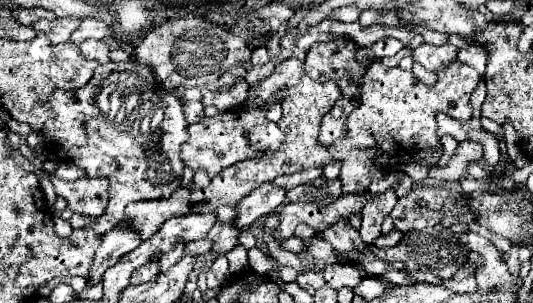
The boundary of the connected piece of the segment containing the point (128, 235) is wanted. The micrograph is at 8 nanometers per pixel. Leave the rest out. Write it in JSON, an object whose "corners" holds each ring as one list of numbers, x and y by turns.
{"corners":[[117,224,111,232,107,232,103,236,103,246,95,252,91,268,89,268,89,284,95,286,101,282,103,272,107,268,111,268,121,256,125,256,127,252,131,252,139,242,139,236,133,228,129,228,127,224]]}

